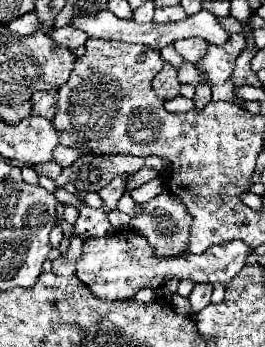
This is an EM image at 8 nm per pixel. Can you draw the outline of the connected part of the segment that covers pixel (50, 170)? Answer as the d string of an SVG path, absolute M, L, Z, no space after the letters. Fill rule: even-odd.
M55 161L35 165L34 169L37 173L42 173L53 180L55 180L62 171L62 167Z

